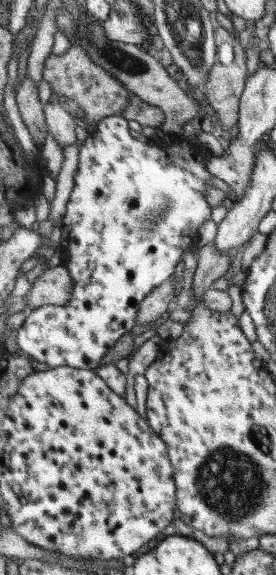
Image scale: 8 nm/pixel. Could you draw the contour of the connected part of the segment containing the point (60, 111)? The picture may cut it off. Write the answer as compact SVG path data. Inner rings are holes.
M50 102L44 107L47 126L58 146L62 149L65 146L72 146L77 143L76 128L81 121L74 118L62 104Z

